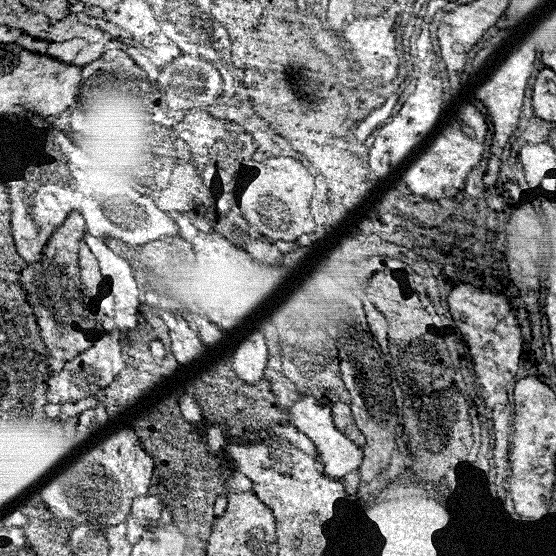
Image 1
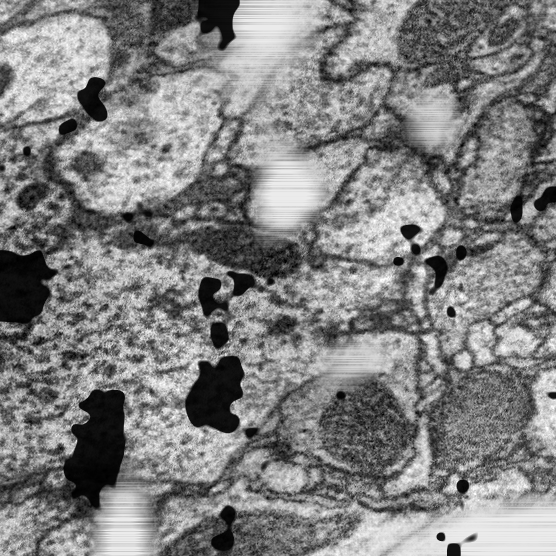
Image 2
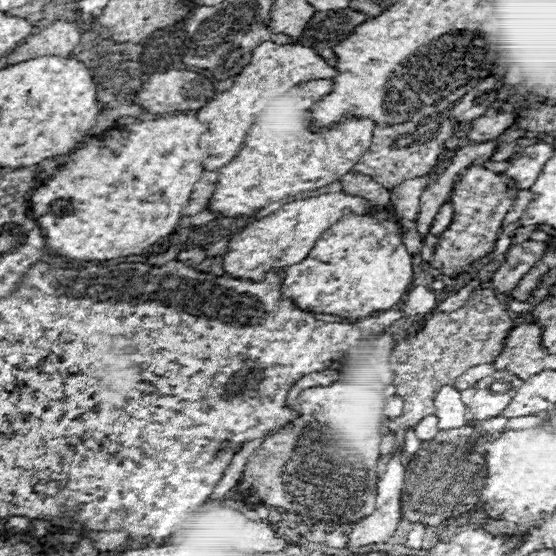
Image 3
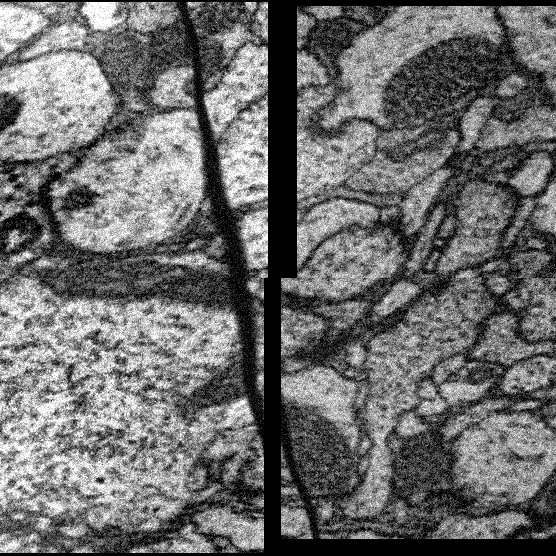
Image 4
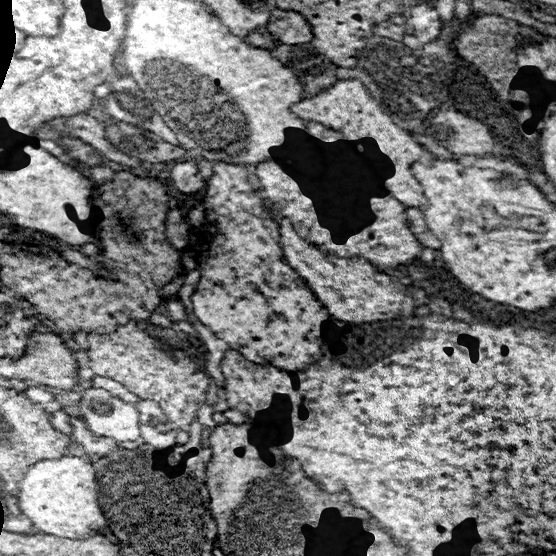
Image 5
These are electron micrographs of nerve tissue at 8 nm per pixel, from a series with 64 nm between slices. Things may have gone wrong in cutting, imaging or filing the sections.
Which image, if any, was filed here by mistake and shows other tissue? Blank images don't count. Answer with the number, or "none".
1

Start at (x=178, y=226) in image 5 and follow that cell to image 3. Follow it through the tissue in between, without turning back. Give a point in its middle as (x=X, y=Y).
(x=443, y=220)

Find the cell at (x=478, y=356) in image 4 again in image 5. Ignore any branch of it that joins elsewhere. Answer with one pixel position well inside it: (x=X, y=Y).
(x=46, y=360)

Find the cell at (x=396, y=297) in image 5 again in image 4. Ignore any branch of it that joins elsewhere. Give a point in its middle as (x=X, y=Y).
(x=250, y=245)

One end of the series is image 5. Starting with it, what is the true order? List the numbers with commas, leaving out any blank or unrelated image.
5, 2, 3, 4

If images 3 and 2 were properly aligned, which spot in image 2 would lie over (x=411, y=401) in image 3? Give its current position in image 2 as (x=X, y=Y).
(x=445, y=339)

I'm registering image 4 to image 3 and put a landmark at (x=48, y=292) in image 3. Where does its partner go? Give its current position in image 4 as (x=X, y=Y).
(x=50, y=284)

